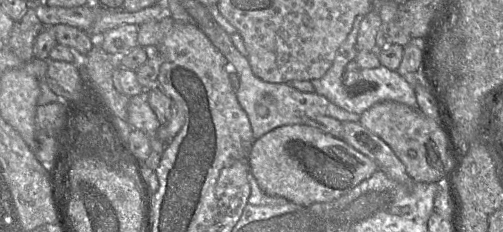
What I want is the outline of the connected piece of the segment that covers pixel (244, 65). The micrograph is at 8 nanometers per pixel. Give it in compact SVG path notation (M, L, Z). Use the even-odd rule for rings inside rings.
M214 24L214 32L207 27L200 28L210 39L213 45L222 53L230 65L231 72L235 72L239 79L239 86L236 89L237 100L246 112L254 139L257 140L266 133L286 125L306 125L307 119L318 115L329 116L340 122L358 122L360 115L348 112L332 103L326 97L315 92L306 93L297 90L290 84L265 82L258 78L252 71L247 57L243 56L234 46L230 35L219 25ZM261 104L267 107L268 114L260 116L256 111L256 105Z

